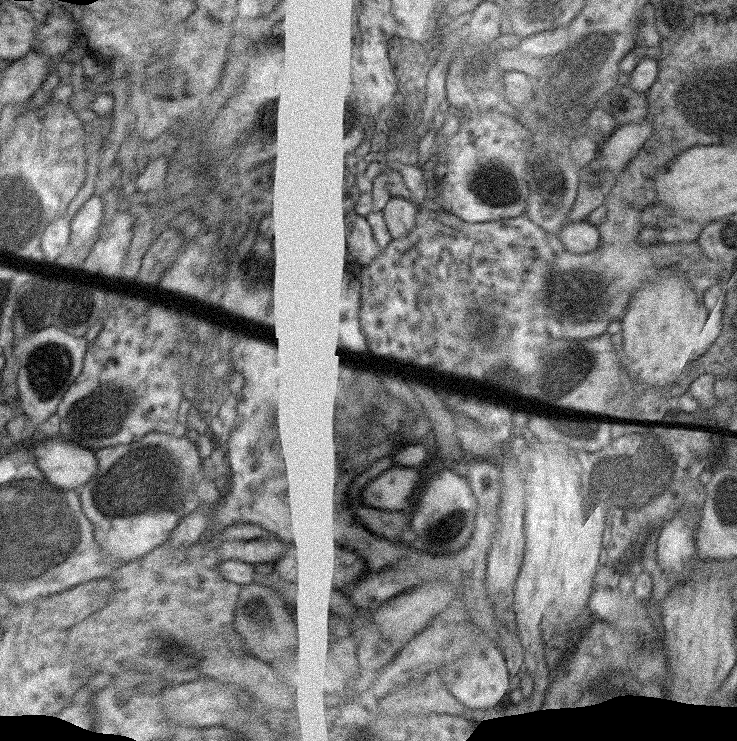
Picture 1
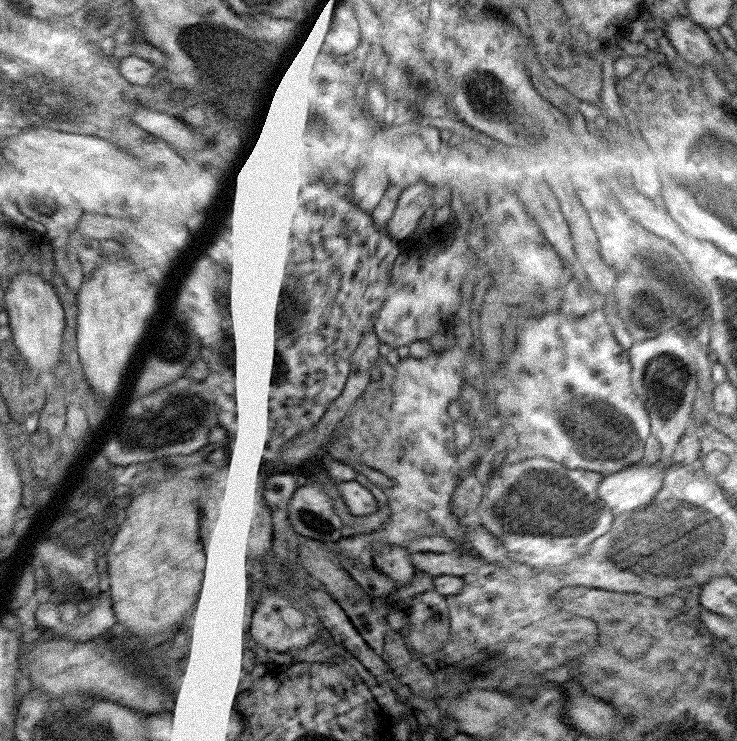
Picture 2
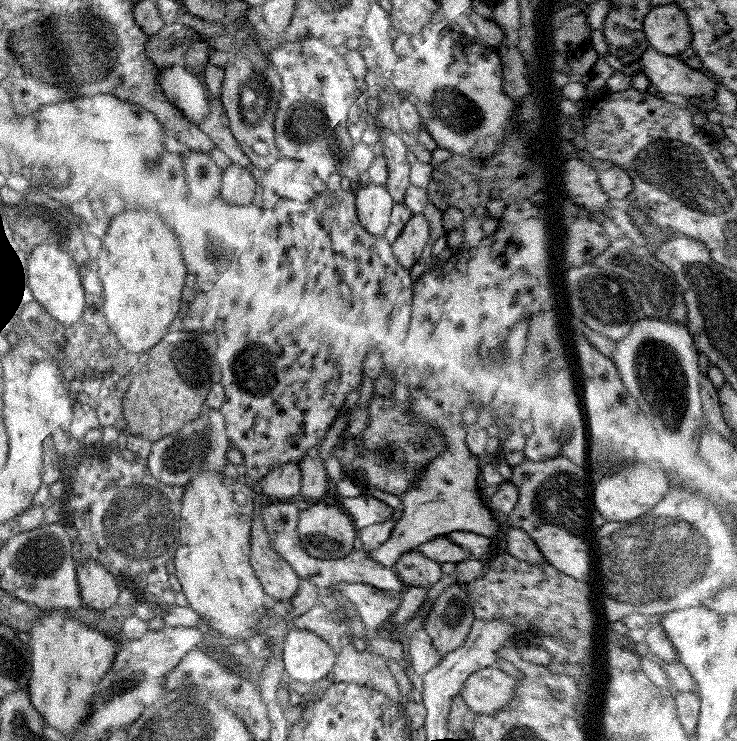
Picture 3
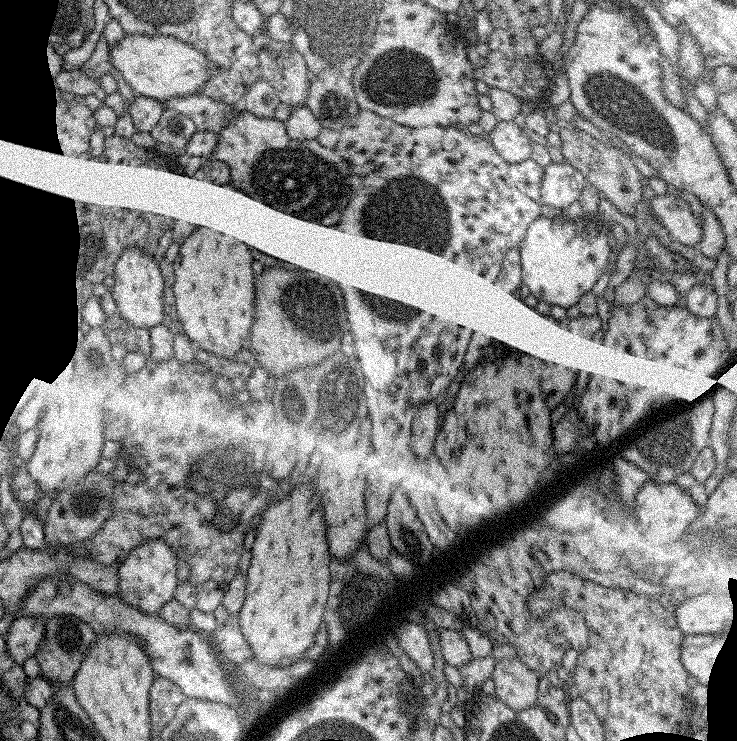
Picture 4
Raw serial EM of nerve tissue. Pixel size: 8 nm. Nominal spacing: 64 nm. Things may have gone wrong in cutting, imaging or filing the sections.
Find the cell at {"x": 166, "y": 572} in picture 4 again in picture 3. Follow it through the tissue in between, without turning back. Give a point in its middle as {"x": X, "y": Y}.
{"x": 98, "y": 587}

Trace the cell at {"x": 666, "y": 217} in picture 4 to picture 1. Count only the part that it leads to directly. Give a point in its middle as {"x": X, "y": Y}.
{"x": 164, "y": 247}

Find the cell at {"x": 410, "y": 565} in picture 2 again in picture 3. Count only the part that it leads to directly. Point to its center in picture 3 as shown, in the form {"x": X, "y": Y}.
{"x": 417, "y": 570}

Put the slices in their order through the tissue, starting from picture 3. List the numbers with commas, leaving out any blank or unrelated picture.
3, 1, 2, 4

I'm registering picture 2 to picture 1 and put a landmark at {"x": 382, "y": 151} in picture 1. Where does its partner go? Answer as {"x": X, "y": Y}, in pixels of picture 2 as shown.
{"x": 426, "y": 113}

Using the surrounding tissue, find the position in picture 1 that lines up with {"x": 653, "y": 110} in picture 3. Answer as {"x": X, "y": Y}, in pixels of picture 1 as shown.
{"x": 28, "y": 132}

